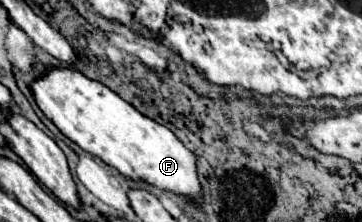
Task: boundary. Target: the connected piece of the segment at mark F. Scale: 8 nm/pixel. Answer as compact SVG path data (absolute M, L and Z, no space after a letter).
M53 68L31 82L31 92L41 112L77 146L117 168L131 180L145 180L173 194L185 194L191 200L201 198L195 172L195 156L165 126L137 112L129 102L105 84L83 76L73 68Z

